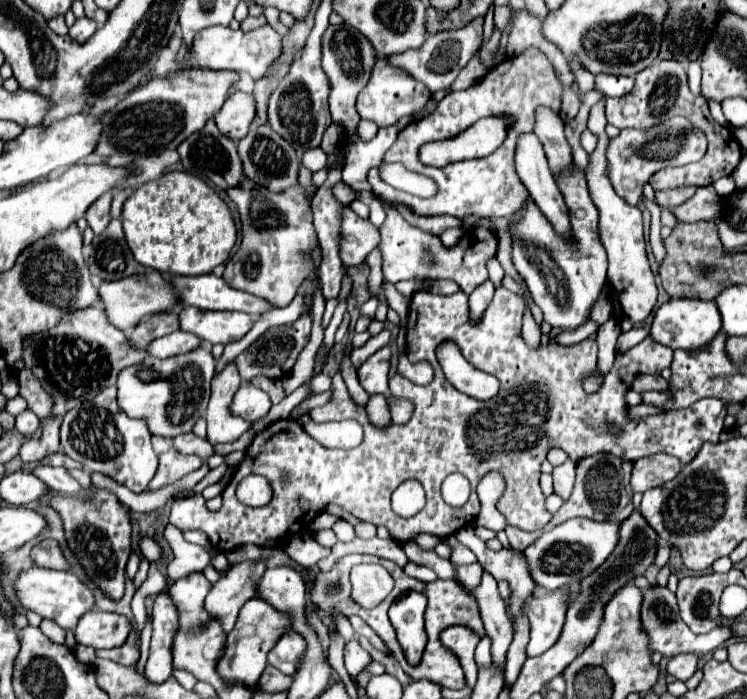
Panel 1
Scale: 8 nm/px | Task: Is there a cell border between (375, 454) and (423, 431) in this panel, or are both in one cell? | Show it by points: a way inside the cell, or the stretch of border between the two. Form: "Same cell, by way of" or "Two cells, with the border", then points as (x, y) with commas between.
Same cell, by way of (398, 446)

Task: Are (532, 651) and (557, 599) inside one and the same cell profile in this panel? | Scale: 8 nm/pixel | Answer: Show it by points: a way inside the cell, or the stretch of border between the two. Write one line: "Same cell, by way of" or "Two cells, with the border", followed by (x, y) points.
Same cell, by way of (545, 625)

